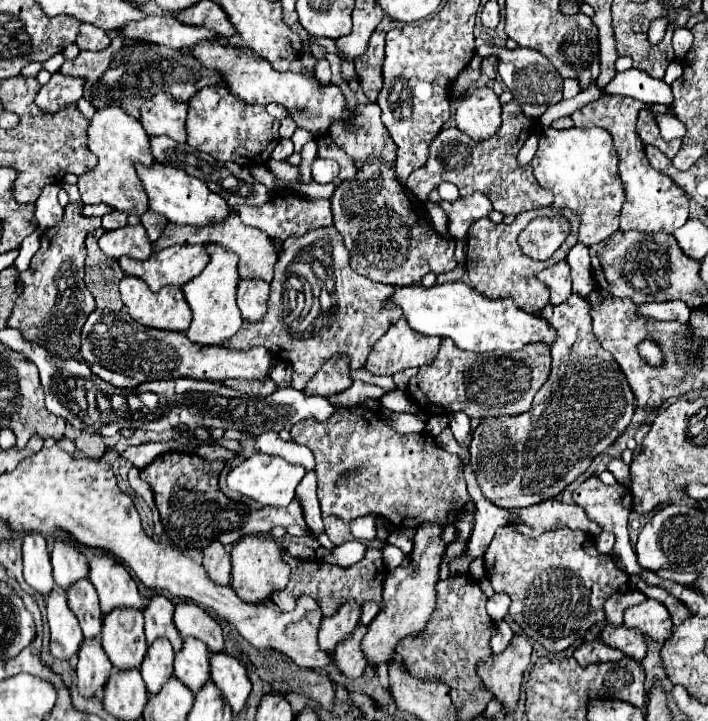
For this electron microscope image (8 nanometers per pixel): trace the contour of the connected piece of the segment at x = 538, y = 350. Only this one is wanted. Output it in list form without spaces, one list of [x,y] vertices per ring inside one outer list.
[[[450,338],[442,340],[436,360],[422,366],[418,376],[408,382],[408,394],[428,414],[466,412],[470,418],[516,416],[530,410],[534,394],[542,388],[550,374],[550,348],[544,344],[528,344],[514,354],[488,352],[470,354],[458,350]]]

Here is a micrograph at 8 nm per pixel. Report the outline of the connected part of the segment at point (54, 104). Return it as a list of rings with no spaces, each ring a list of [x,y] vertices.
[[[56,72],[46,86],[36,96],[36,104],[46,112],[56,112],[58,108],[82,98],[82,78],[68,78]]]

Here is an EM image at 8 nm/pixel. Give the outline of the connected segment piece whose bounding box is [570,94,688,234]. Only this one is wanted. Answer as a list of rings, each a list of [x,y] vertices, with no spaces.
[[[602,94],[596,102],[590,102],[576,110],[570,118],[574,120],[576,128],[592,128],[600,126],[608,130],[614,138],[614,146],[620,160],[620,178],[626,188],[626,202],[620,214],[620,228],[640,228],[642,232],[674,232],[678,226],[682,226],[688,220],[688,196],[686,192],[672,182],[670,176],[654,170],[644,154],[644,144],[636,132],[636,118],[642,108],[648,104],[642,104],[634,98],[626,96],[608,96]]]

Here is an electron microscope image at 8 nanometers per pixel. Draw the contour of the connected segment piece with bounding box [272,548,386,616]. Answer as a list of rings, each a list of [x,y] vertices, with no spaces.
[[[366,548],[364,560],[360,560],[358,564],[354,564],[350,568],[332,566],[332,564],[322,562],[322,560],[298,560],[298,558],[292,558],[288,552],[284,554],[284,562],[292,566],[290,582],[284,590],[272,594],[272,600],[284,612],[290,612],[294,608],[296,598],[300,598],[304,594],[312,596],[318,602],[324,616],[336,614],[336,610],[346,600],[356,600],[358,604],[364,604],[368,600],[376,600],[378,604],[382,604],[382,582],[384,582],[384,576],[386,576],[386,568],[382,570],[382,552],[380,550]]]

